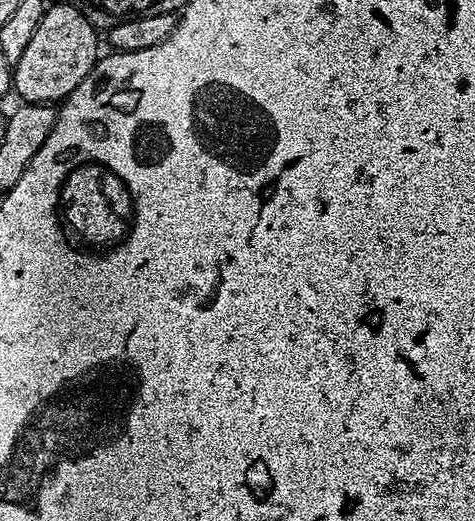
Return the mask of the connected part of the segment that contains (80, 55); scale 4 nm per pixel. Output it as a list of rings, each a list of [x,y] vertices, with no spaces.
[[[60,2],[45,11],[42,22],[38,22],[38,30],[34,30],[34,38],[30,38],[30,43],[26,46],[26,51],[22,53],[22,58],[12,69],[12,86],[15,95],[20,95],[21,101],[29,104],[50,104],[55,105],[62,102],[90,74],[90,70],[96,65],[98,51],[96,52],[97,29],[87,18],[74,6],[67,2]]]

